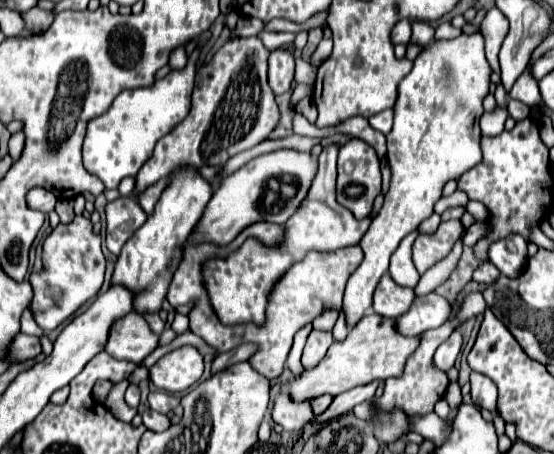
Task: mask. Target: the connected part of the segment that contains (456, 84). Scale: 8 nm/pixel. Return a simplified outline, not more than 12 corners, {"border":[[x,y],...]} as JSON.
{"border":[[483,36],[427,44],[399,82],[391,188],[347,280],[353,328],[399,242],[479,164]]}

